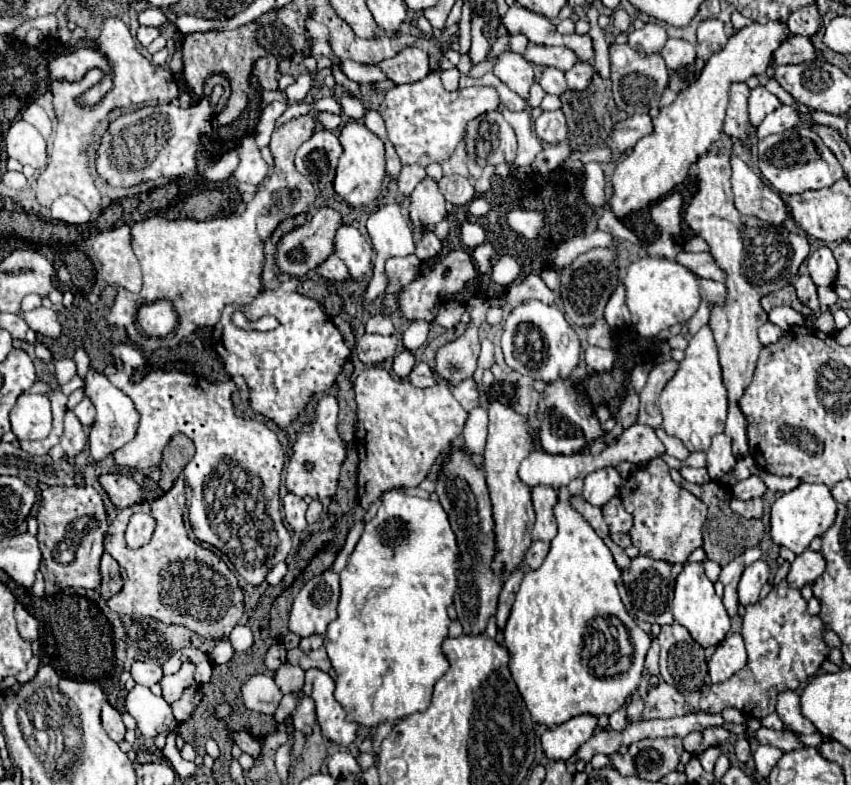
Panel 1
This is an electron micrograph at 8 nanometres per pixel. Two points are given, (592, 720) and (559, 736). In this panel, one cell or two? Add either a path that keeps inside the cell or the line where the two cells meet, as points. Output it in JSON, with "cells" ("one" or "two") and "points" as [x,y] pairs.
{"cells":"one","points":[[562,730]]}

